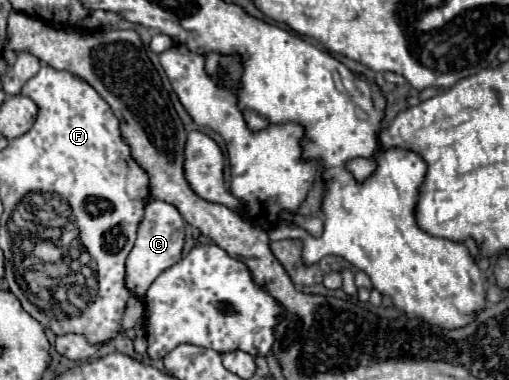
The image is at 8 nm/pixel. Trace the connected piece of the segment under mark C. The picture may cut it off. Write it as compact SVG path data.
M148 201L146 205L146 215L144 221L140 223L138 229L138 239L136 245L132 249L132 253L128 255L126 261L126 281L128 281L128 289L138 295L144 297L146 287L150 287L150 283L166 269L172 267L180 255L182 255L182 247L184 247L184 219L178 213L178 209L166 201Z

